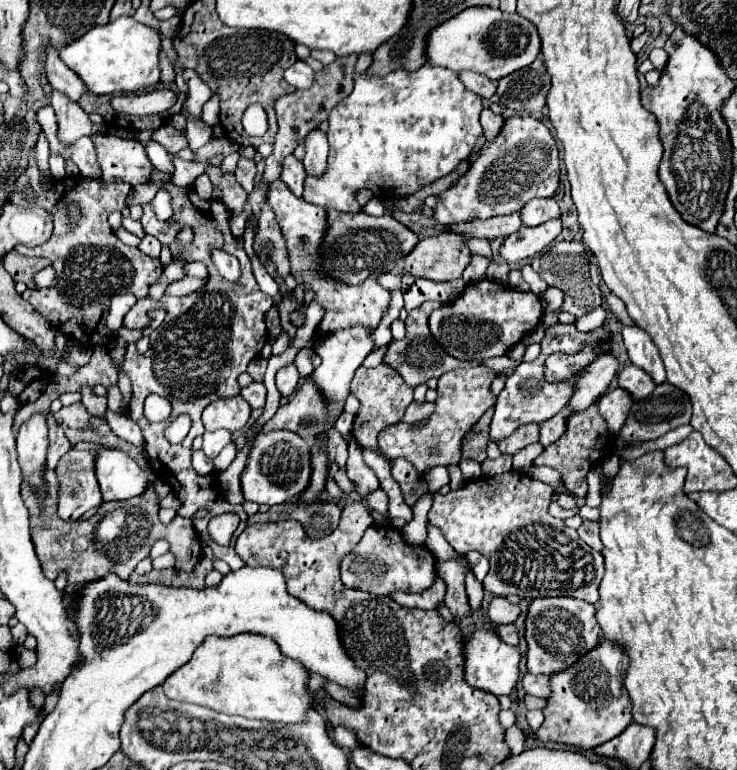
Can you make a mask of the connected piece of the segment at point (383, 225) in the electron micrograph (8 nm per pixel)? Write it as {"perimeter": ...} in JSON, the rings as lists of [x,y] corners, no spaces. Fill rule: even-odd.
{"perimeter":[[[327,210],[327,220],[329,228],[323,242],[323,268],[345,284],[361,284],[369,274],[399,272],[403,256],[407,256],[413,250],[413,242],[419,240],[415,232],[397,222],[391,214],[375,218],[365,212],[345,214]]]}

